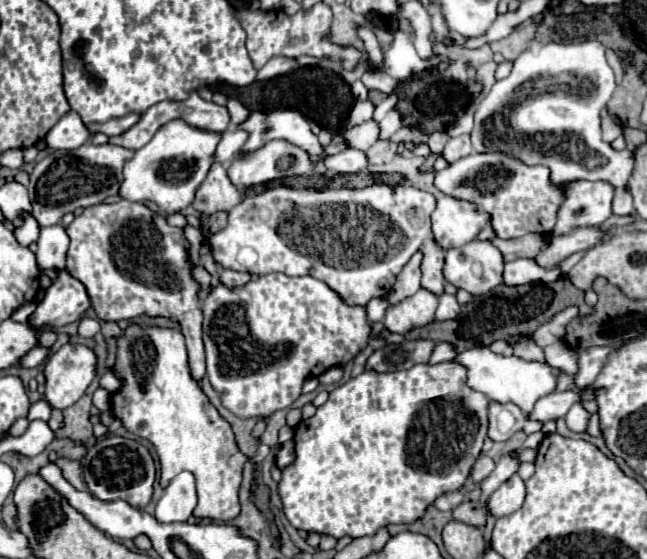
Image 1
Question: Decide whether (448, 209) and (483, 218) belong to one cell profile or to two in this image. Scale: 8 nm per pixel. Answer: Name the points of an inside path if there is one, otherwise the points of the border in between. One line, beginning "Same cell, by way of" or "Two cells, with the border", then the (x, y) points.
Same cell, by way of (465, 218)

